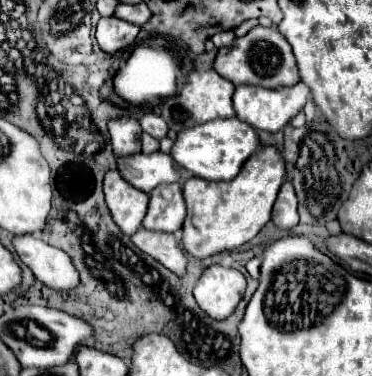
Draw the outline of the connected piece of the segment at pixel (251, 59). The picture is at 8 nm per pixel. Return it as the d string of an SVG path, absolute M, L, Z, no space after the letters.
M261 25L253 27L245 37L235 39L231 47L219 49L213 69L229 79L233 85L259 85L267 89L277 89L293 87L295 83L299 83L299 69L289 41L277 29Z

